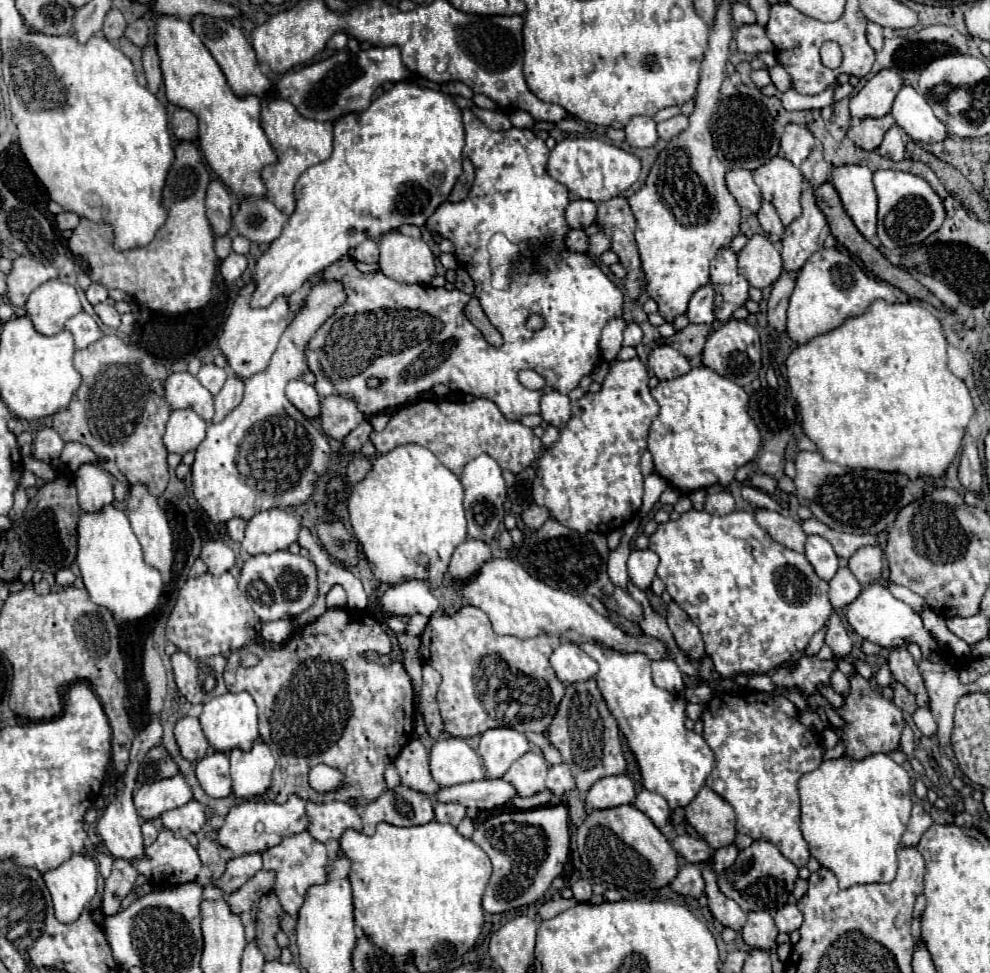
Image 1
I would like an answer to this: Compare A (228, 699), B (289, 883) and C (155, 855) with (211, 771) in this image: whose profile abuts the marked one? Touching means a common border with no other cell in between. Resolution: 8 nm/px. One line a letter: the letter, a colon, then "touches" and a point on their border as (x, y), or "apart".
A: touches (219, 751)
B: apart
C: apart

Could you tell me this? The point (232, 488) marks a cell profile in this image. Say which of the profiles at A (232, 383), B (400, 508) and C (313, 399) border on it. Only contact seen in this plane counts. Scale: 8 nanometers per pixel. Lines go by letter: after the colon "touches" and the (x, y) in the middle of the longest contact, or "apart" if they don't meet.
A: touches (233, 407)
B: apart
C: touches (291, 401)

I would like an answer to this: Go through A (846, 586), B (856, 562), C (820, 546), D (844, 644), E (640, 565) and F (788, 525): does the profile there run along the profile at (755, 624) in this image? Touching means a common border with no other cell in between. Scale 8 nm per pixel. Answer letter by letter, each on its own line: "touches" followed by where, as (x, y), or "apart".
A: touches (828, 597)
B: apart
C: touches (814, 569)
D: touches (828, 618)
E: touches (658, 559)
F: touches (772, 537)

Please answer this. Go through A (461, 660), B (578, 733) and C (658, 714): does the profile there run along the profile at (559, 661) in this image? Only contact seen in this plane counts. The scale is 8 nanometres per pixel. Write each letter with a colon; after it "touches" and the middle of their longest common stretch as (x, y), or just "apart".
A: touches (554, 669)
B: touches (580, 681)
C: touches (590, 657)

